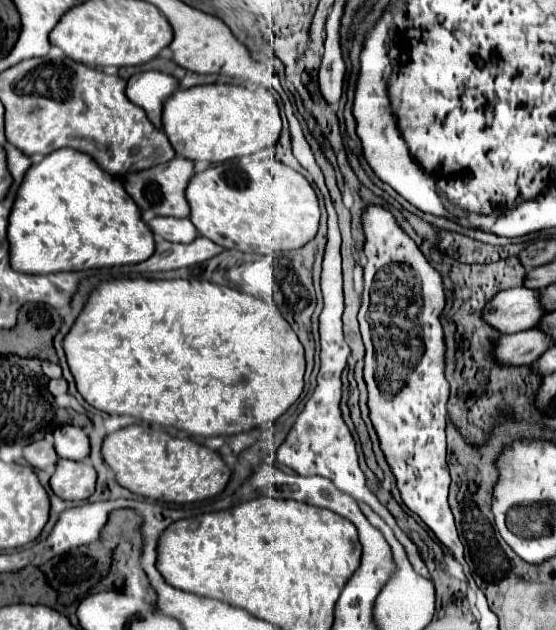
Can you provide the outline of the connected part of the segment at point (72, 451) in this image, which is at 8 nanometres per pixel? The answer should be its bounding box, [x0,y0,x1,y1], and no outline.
[55,426,91,460]

